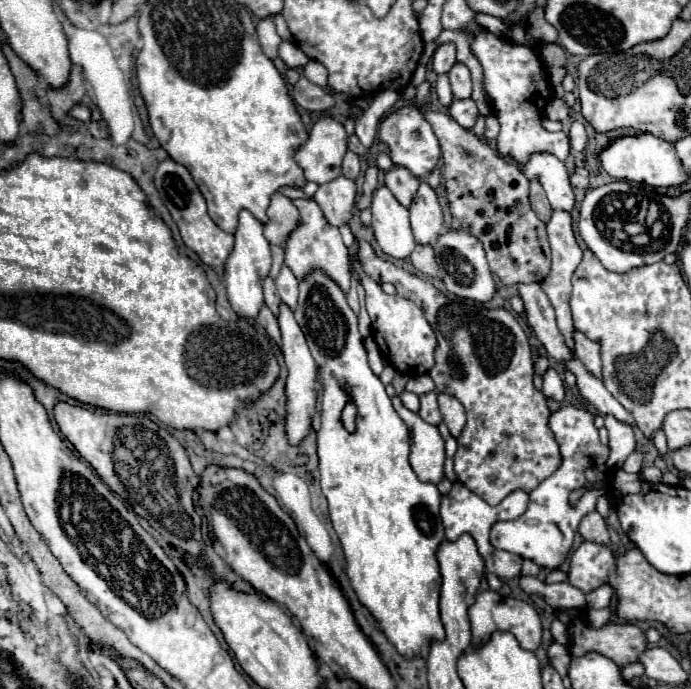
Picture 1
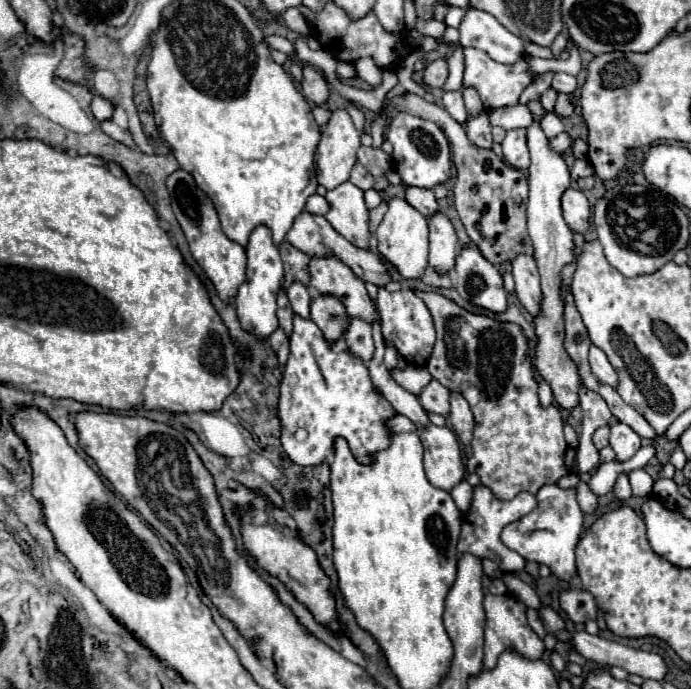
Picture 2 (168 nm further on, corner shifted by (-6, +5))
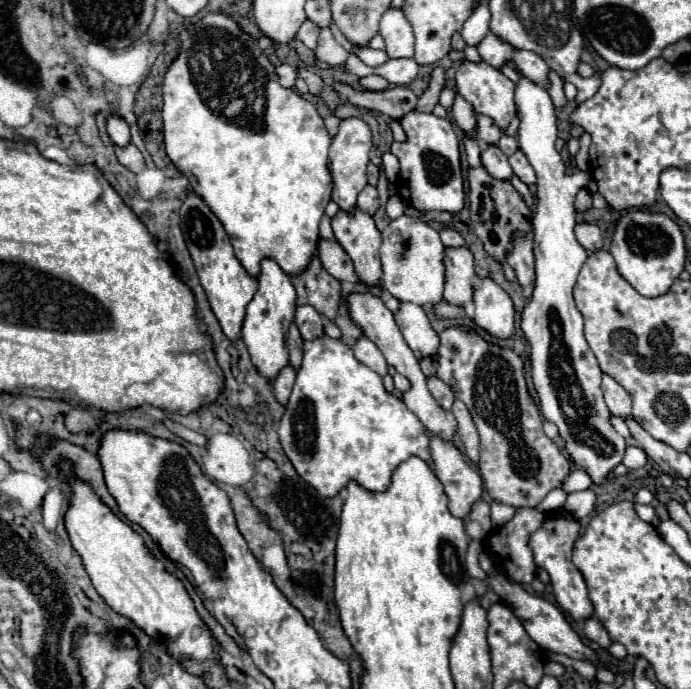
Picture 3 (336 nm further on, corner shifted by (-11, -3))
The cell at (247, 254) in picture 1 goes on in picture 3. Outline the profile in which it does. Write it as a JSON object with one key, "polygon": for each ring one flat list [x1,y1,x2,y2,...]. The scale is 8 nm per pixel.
{"polygon":[[263,259,261,275,259,275,259,291,255,293,253,301,247,305,247,315,243,321,241,337,249,349,251,363,255,363,257,371,267,377,271,383,275,375,289,363,289,351,285,345,287,327,293,323,295,317,295,287,291,287,291,277,283,273,283,269,273,259]]}

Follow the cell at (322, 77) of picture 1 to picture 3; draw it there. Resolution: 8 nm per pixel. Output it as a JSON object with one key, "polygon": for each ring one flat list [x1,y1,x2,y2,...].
{"polygon":[[369,75,369,77,361,79,361,87,369,89,369,91,385,91,391,87,391,83,379,75]]}

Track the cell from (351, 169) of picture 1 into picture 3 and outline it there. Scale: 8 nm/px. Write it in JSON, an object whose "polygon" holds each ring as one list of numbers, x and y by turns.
{"polygon":[[367,185,367,187,359,193,359,197,357,197,357,207,359,207,361,211,365,211,367,215,375,215,375,211,379,209,377,189,371,187,371,185]]}

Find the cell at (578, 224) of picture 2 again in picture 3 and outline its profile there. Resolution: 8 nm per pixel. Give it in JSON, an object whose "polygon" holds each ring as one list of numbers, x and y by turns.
{"polygon":[[581,223,575,227,575,235,577,235,577,241,591,253,599,251,603,247,603,237,601,237,601,231,597,225]]}

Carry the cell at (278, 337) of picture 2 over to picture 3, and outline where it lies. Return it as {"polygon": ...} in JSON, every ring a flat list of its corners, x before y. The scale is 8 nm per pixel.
{"polygon":[[287,365,287,367,279,373,279,377,275,379,275,383,273,383,275,399,277,399,283,407,287,405,287,399,289,399,289,395,291,395,293,383,295,383,295,369,293,369,291,365]]}

